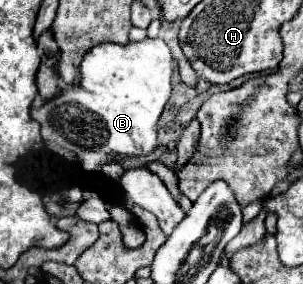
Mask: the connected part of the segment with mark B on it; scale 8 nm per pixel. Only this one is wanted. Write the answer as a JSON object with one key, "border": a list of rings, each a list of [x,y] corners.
{"border":[[[144,39],[142,43],[128,43],[126,47],[118,47],[114,43],[104,43],[104,45],[96,45],[92,47],[82,65],[80,65],[80,83],[72,85],[72,87],[66,87],[62,89],[62,93],[46,103],[42,101],[36,101],[34,103],[34,109],[32,109],[32,115],[34,119],[38,119],[38,123],[42,125],[42,135],[44,135],[44,141],[46,145],[54,143],[54,151],[60,153],[60,155],[66,155],[66,151],[70,153],[82,153],[82,151],[106,151],[106,153],[122,153],[122,155],[148,155],[152,153],[156,147],[160,147],[158,143],[158,133],[156,133],[156,123],[164,111],[164,105],[168,103],[170,99],[170,93],[172,93],[172,85],[170,85],[170,75],[172,75],[172,53],[170,53],[170,47],[166,43],[162,43],[160,39]]]}

